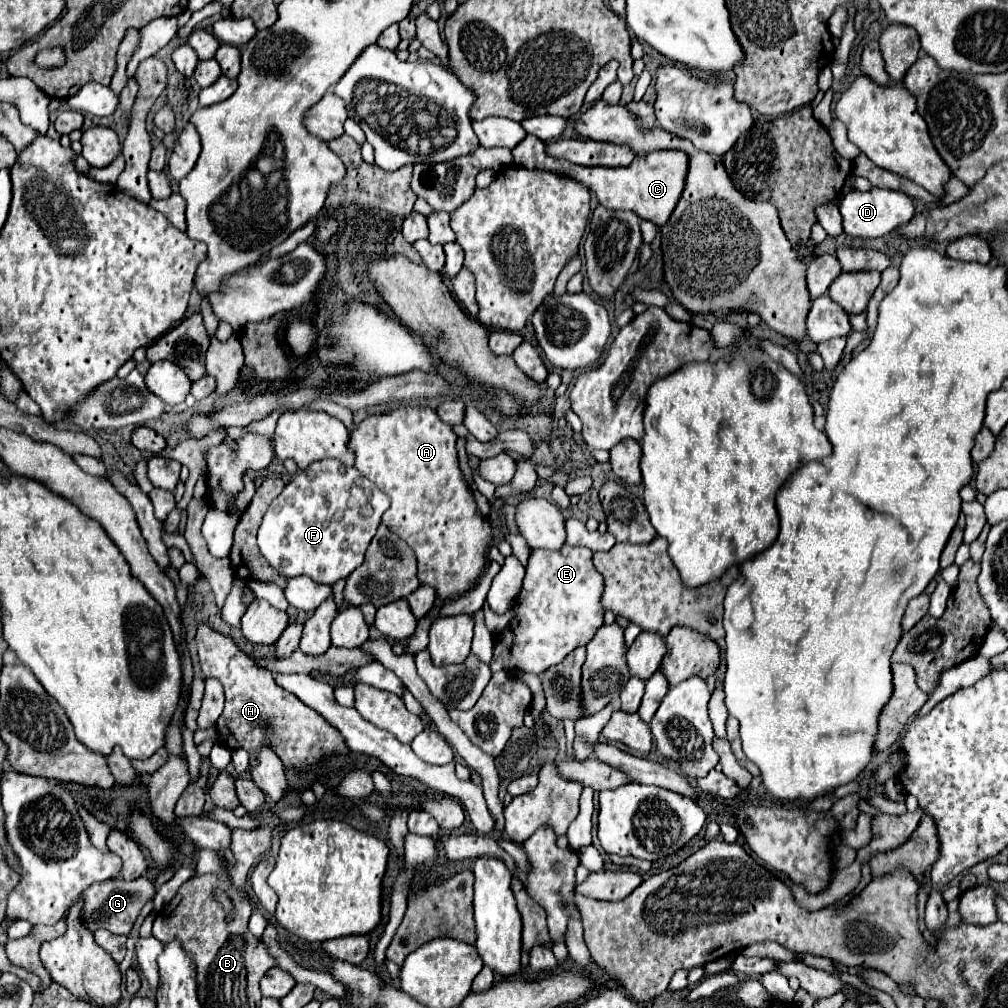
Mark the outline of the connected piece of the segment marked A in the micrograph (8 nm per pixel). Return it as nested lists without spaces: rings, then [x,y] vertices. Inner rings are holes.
[[[425,403],[399,405],[389,413],[373,413],[359,421],[357,429],[351,431],[349,449],[355,453],[355,467],[391,499],[391,507],[383,513],[383,523],[415,551],[419,583],[433,587],[441,601],[471,591],[487,569],[487,549],[493,541],[493,525],[491,519],[479,511],[473,489],[463,477],[453,427],[443,423],[437,411]]]

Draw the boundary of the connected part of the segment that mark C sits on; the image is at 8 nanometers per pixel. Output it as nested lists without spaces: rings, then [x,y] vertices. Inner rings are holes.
[[[527,135],[513,149],[513,157],[517,165],[529,169],[537,165],[539,169],[571,175],[573,179],[585,183],[597,197],[597,201],[607,209],[627,209],[637,213],[641,219],[649,219],[657,225],[667,223],[667,219],[671,217],[685,187],[687,173],[687,155],[683,151],[651,151],[643,157],[635,157],[629,167],[579,167],[575,163],[567,163],[565,159],[555,159],[547,155],[545,143],[541,139],[535,139],[535,135]]]

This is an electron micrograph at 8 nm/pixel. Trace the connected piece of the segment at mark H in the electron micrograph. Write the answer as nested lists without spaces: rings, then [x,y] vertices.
[[[207,623],[197,625],[197,647],[199,663],[205,677],[217,677],[225,689],[225,709],[217,719],[217,731],[221,745],[229,749],[247,749],[251,753],[251,767],[255,765],[255,751],[261,747],[263,739],[271,739],[273,749],[281,757],[285,767],[307,769],[311,763],[319,761],[329,753],[345,753],[347,745],[339,731],[331,727],[317,711],[307,707],[299,697],[283,691],[263,667],[255,667],[251,657],[237,645],[233,637],[221,635]]]

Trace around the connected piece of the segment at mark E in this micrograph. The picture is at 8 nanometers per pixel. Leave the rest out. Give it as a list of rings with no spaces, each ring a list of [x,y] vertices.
[[[565,545],[561,551],[541,551],[533,549],[527,575],[523,579],[523,589],[515,603],[515,619],[503,631],[499,641],[495,643],[495,659],[491,663],[491,671],[521,667],[529,673],[543,673],[547,667],[557,665],[567,653],[571,653],[579,645],[587,645],[597,629],[603,625],[603,607],[599,597],[603,593],[603,577],[595,571],[591,561],[591,551],[585,547],[569,547]]]

